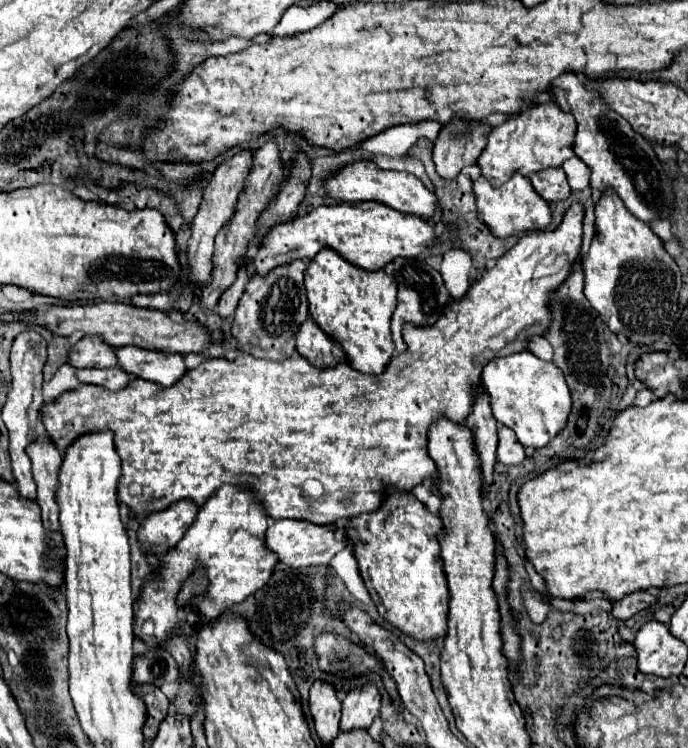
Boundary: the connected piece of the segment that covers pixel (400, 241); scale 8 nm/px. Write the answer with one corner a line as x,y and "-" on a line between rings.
364,201
364,203
334,203
322,205
304,217
296,217
290,223
280,223
272,227
264,237
258,253
250,261
250,269
258,275
266,275
270,269
290,263
294,259
310,261
326,245
338,251
350,263
378,271
386,263
398,257
418,257
438,243
434,223
418,215
400,213
384,203

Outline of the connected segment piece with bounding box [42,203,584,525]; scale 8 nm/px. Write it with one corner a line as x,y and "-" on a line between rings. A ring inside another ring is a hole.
576,203
564,213
564,219
558,225
558,229
532,231
532,233
526,233
524,237
520,237
520,241
512,249
508,249
496,261
496,265
492,269
486,269
482,273
482,277
472,283
472,287
468,289
468,293
462,299
452,299
444,307
444,315
434,323
434,327
404,327
406,351
392,357
390,363
386,365
384,373
380,373
380,375
364,375
364,373
356,371
348,361
344,361
340,367
334,367
332,371
316,371
316,367
312,367
312,363
308,363
308,359
300,357
298,353
288,357
282,363
258,359
252,355
238,355
234,361
220,357
220,359
210,359
210,361
198,365
196,369
186,371
184,377
180,381
176,381
172,387
160,387
156,383
148,383
146,379
132,379
130,385
122,391
108,391
108,389
96,387
96,385
80,385
74,391
62,393
54,403
44,405
44,409
42,409
44,427
60,451
64,451
82,433
110,429
114,433
116,451
122,459
122,477
120,477
120,485
118,485
118,497
122,503
126,503
130,507
132,515
136,515
136,517
148,515
154,511
162,511
180,499
192,499
194,503
202,505
204,499
208,499
208,495
224,483
232,483
232,485
244,483
248,487
254,487
256,497
264,503
264,507
272,519
308,519
318,525
328,525
328,523
336,523
342,517
350,519
360,513
372,513
372,511
380,509
380,505
384,503
390,489
412,491
416,485
424,483
426,479
432,479
432,481
438,479
438,467
432,461
432,457
428,455
430,425
438,419
448,419
448,421
460,425
472,411
472,399
476,399
476,395
480,395
480,391
484,391
482,367
496,357
506,357
512,353
526,351
528,343
518,343
518,337
522,337
522,335
540,335
542,337
548,331
548,323
552,319
550,299
556,293
556,289
564,285
564,279
568,279
568,275
574,269
576,259
580,257
580,247
582,247
582,237
584,237
582,223
584,223
584,205

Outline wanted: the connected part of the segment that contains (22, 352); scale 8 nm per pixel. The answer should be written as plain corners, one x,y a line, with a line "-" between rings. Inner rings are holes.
24,329
14,339
12,353
10,353
12,389
8,393
8,401
2,409
2,421
6,423
8,433
10,433
10,457
12,457
12,471
14,471
14,479
18,485
18,493
28,499
36,499
36,483
32,479
26,445
32,443
42,429
42,423
40,423
40,409
44,405
44,401
42,401
42,367
44,367
46,359
48,359
46,341
34,329

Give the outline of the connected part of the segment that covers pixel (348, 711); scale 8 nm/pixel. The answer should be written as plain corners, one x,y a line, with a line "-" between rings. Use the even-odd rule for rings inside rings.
374,683
350,689
342,703
340,729
348,731
358,727
370,727
374,717
380,713
380,705
382,705
382,695

